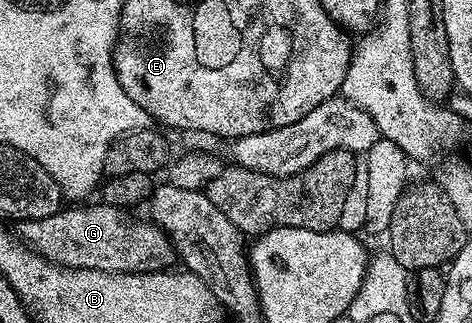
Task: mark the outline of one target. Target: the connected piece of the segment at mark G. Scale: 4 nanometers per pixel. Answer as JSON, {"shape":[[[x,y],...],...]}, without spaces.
{"shape":[[[90,203],[75,204],[78,205],[75,209],[63,207],[56,215],[48,215],[48,219],[17,222],[17,236],[25,241],[29,249],[66,269],[99,269],[105,273],[161,273],[173,266],[170,264],[176,261],[174,245],[170,236],[153,221],[129,221],[123,210],[116,209],[113,205],[86,204]]]}

